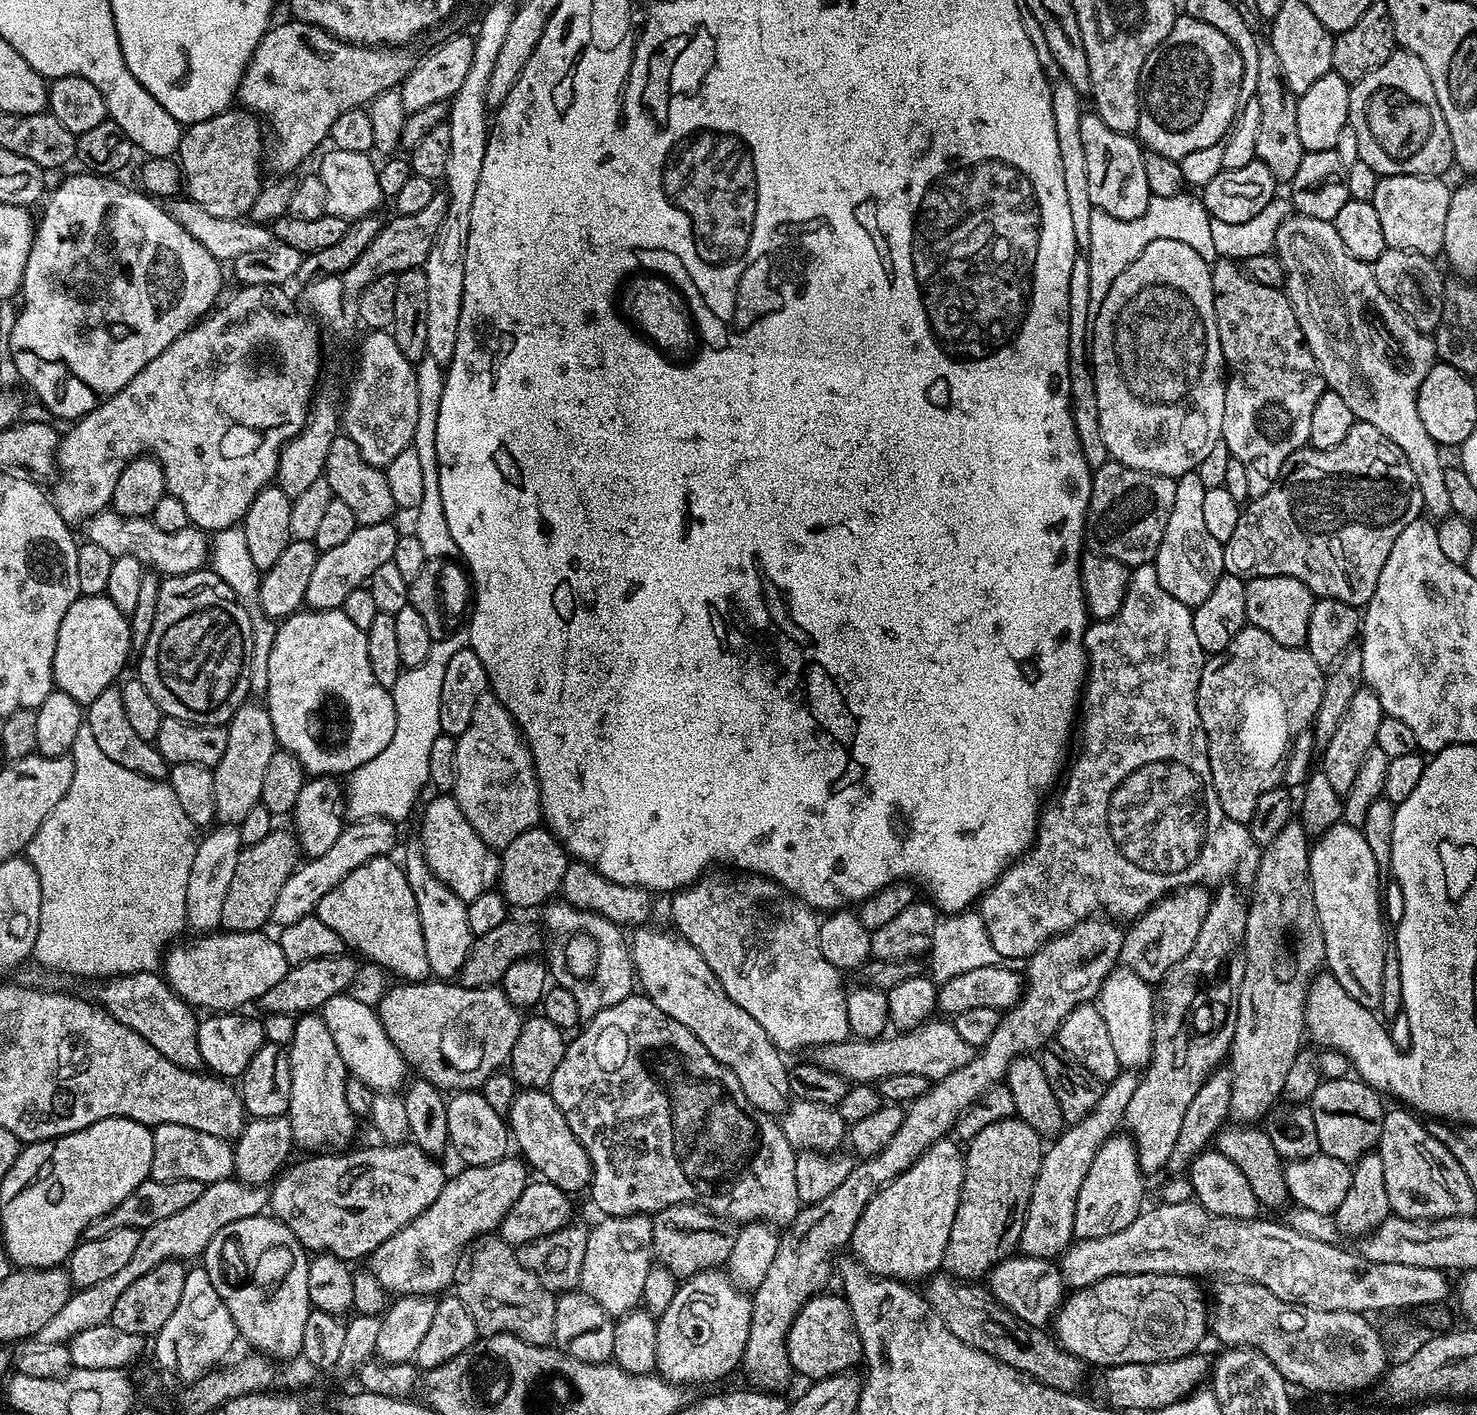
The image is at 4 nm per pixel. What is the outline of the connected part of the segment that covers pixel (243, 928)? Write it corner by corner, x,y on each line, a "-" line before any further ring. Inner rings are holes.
273,827
272,832
262,838
262,842
241,847
238,866
234,870
234,878
230,881
222,905
221,929
230,932
259,932
265,927
264,923
269,923
274,902
278,898
278,890
282,890
286,878
298,867
302,856
295,835
287,827
284,828

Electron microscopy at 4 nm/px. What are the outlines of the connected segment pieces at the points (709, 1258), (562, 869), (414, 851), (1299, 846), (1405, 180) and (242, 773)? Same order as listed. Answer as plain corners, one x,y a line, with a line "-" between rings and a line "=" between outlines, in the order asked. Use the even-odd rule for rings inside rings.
675,1204
655,1213
651,1219
652,1250
659,1267
669,1268
678,1278
687,1278
695,1272
716,1270
727,1265
738,1231
733,1221
723,1220
708,1209
701,1208
699,1204
=
544,826
531,828
518,834
518,838
514,838
514,842
500,852
498,891
513,909
539,909
559,893
562,874
566,874
569,863
570,857
554,833
=
412,842
405,850
402,867
406,882
410,882
410,890
414,890
414,902
418,906
418,922
422,922
422,938
426,942
426,962
430,962
430,973
435,979
451,981
459,977
462,962
466,962
466,954
470,954
474,939
470,930
467,903
458,898
458,894
454,894
450,886
443,884
434,870
430,870
419,843
=
1293,818
1288,821
1286,826
1278,833
1278,838
1274,838
1261,851
1256,879
1250,885
1252,900
1247,901
1248,913
1246,914
1246,934
1244,935
1244,973
1242,974
1242,986
1238,990
1238,1014
1236,1015
1236,1025
1234,1026
1234,1038
1230,1049
1230,1071
1232,1073
1232,1089
1230,1090
1230,1110
1229,1117
1235,1123
1245,1126
1255,1125
1267,1117
1270,1109
1283,1097
1284,1087
1286,1086
1286,1074
1290,1066
1294,1066
1294,1058
1302,1051
1303,1040
1306,1040
1306,1025
1304,1023
1304,1007
1308,1001
1308,986
1314,977
1325,967
1324,959
1324,935
1322,926
1318,922
1318,914
1314,906
1314,890
1310,886
1310,858
1308,850
1310,838
1306,830
1301,826
1299,819
=
1381,176
1372,195
1374,210
1382,221
1382,238
1389,248
1410,250
1423,256
1439,257
1444,250
1442,234
1446,231
1446,213
1452,188
1435,176
=
246,702
238,711
232,715
226,727
228,729
228,741
226,742
226,751
222,758
217,762
216,767
212,769
214,774
214,810
216,811
216,820
224,826
239,826
242,818
246,818
249,810
254,810
254,806
260,803
262,794
262,778
266,775
266,766
270,758
278,750
276,735
274,734
274,722
270,722
270,714
263,703
252,704

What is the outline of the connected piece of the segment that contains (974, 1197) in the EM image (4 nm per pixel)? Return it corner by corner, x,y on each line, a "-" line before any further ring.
1019,1118
990,1122
990,1126
978,1130
978,1134
974,1134
974,1138
967,1141
960,1201
954,1214
954,1226
950,1226
950,1242
946,1242
944,1251
942,1268
947,1275
965,1282
979,1281
987,1277
996,1264
1002,1263
1017,1251
1030,1194
1038,1178
1041,1155
1042,1137
1025,1120

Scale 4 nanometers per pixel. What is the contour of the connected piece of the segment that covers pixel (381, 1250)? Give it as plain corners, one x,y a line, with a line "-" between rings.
512,1154
492,1164
474,1164
461,1169
457,1176
449,1175
445,1179
442,1194
434,1198
434,1206
422,1210
414,1222
386,1238
386,1242
372,1252
370,1270
385,1293
394,1292
397,1297
435,1297
443,1293
443,1288
455,1281
456,1265
469,1245
499,1229
504,1215
522,1198
522,1190
526,1190
530,1182
527,1163

